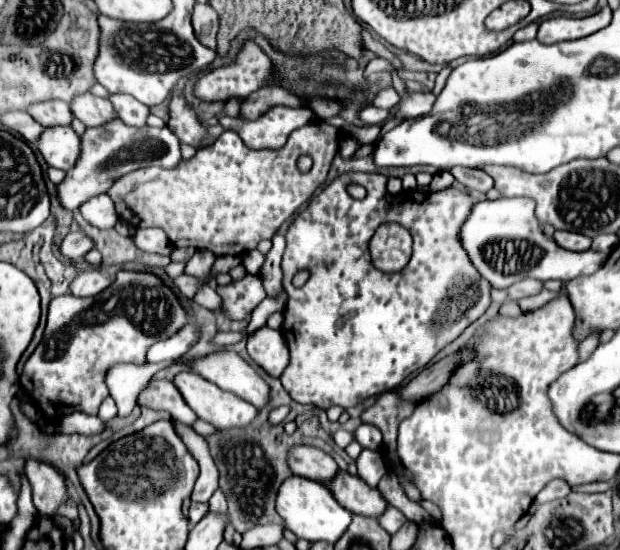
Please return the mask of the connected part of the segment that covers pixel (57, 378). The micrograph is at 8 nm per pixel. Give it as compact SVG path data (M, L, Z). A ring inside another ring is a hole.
M120 270L110 288L94 298L66 294L50 302L42 342L26 360L20 384L26 390L32 388L28 398L36 402L50 424L72 412L96 414L100 402L110 394L104 382L108 370L122 362L146 364L148 348L176 334L184 324L186 310L172 288L164 286L154 274ZM46 402L52 406L46 408Z

